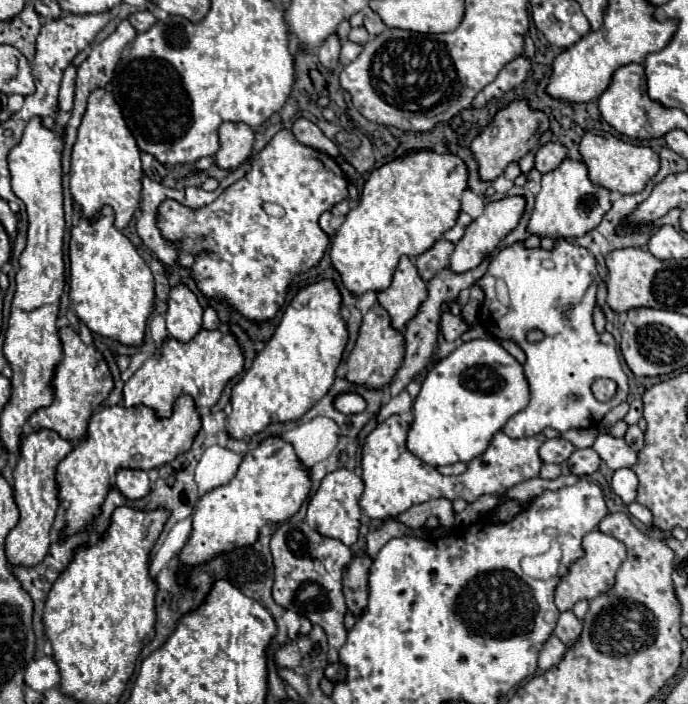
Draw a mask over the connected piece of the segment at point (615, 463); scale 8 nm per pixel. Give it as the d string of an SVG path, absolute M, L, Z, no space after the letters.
M599 435L593 449L613 471L623 467L633 467L637 463L637 453L625 443L623 437L617 439L611 435Z

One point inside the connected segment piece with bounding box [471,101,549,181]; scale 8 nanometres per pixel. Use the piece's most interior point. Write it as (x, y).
(514, 132)

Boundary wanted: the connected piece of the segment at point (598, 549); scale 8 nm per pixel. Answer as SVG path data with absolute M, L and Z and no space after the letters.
M597 529L583 537L583 549L585 549L585 557L581 557L577 563L571 565L569 573L561 577L555 589L555 605L559 607L559 611L571 611L577 601L583 601L583 599L591 601L593 597L607 593L615 583L615 573L619 565L625 561L625 545L615 537L605 535Z

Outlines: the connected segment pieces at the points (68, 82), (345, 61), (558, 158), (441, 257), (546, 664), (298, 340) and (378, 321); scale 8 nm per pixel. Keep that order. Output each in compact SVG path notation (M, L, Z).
M69 65L63 75L61 91L59 91L59 109L61 111L71 111L73 109L73 95L75 95L75 67Z
M345 41L345 43L341 45L341 65L349 65L351 61L355 61L361 51L363 51L361 45L357 45L357 43L353 43L353 41Z
M547 143L535 155L535 169L541 173L549 173L557 169L567 157L567 149L561 143Z
M439 239L429 251L425 251L423 255L419 255L415 259L415 267L419 271L419 275L423 277L423 281L433 279L441 269L445 269L449 265L449 255L453 253L453 243Z
M551 637L551 639L547 641L547 645L543 647L541 655L539 655L539 669L541 669L541 671L547 671L547 669L555 667L555 665L563 659L565 649L567 649L567 647L565 647L557 637Z
M331 279L317 281L305 289L301 289L289 307L283 313L283 319L269 339L269 343L263 347L263 351L255 357L251 369L245 373L245 377L233 387L231 393L231 405L233 413L227 419L227 435L233 439L243 439L257 435L265 431L269 423L287 423L301 419L333 385L335 371L341 363L343 349L347 345L347 327L341 319L341 293L337 291L335 283Z
M375 303L363 317L359 337L355 341L355 347L349 355L349 359L347 359L345 379L353 385L361 385L367 389L383 389L391 383L393 375L397 373L397 369L403 361L403 353L405 353L403 335L389 325L389 317L385 315L385 309L379 303Z

